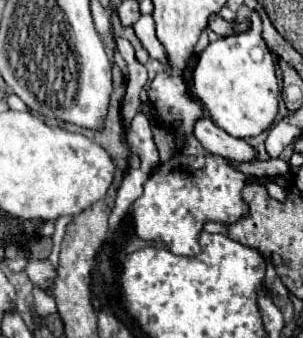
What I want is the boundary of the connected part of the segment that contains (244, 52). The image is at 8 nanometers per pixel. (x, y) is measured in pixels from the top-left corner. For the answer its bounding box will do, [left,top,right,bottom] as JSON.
[192,16,280,138]

